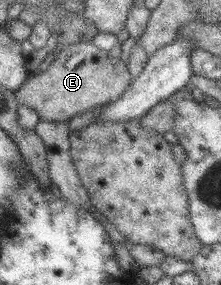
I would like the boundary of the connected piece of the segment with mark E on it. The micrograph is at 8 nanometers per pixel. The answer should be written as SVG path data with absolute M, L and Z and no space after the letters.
M72 42L60 49L46 70L28 75L26 100L22 102L38 113L40 121L62 122L70 120L78 112L86 112L94 106L118 99L130 81L123 57L108 59L106 51L92 42Z

